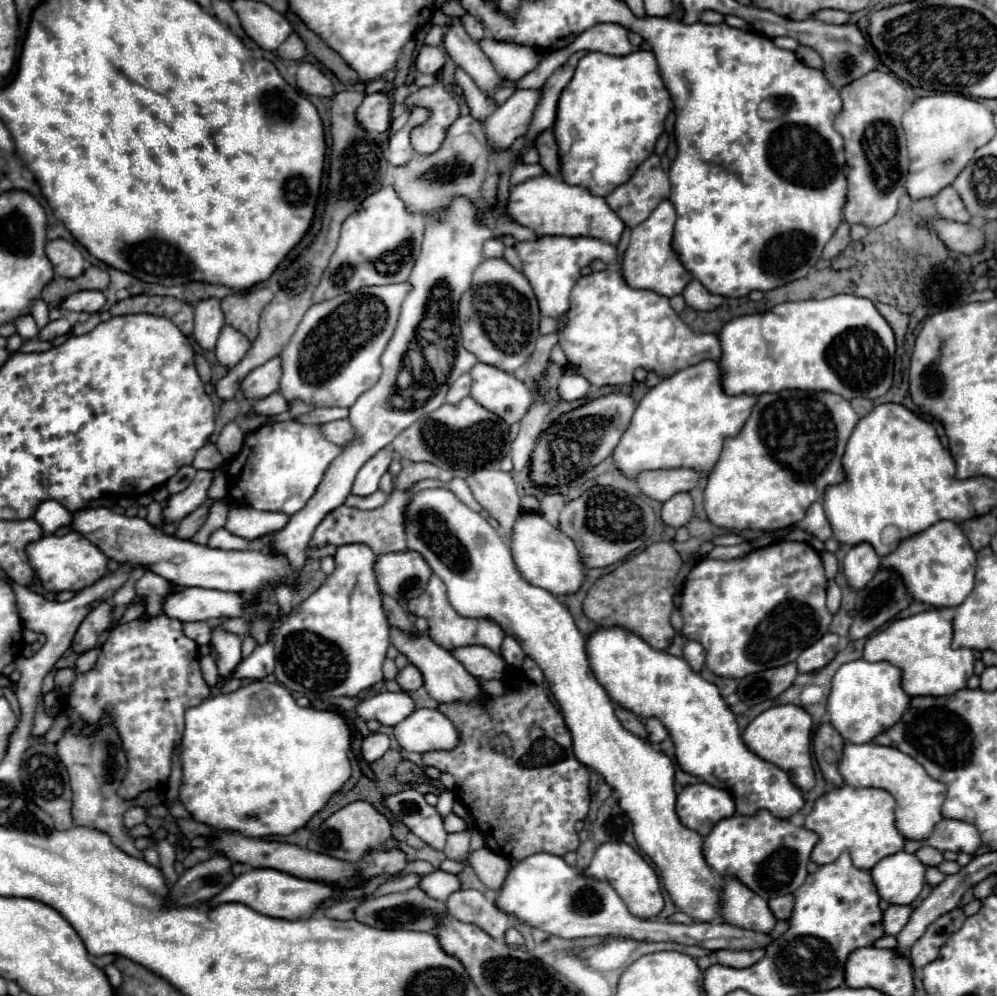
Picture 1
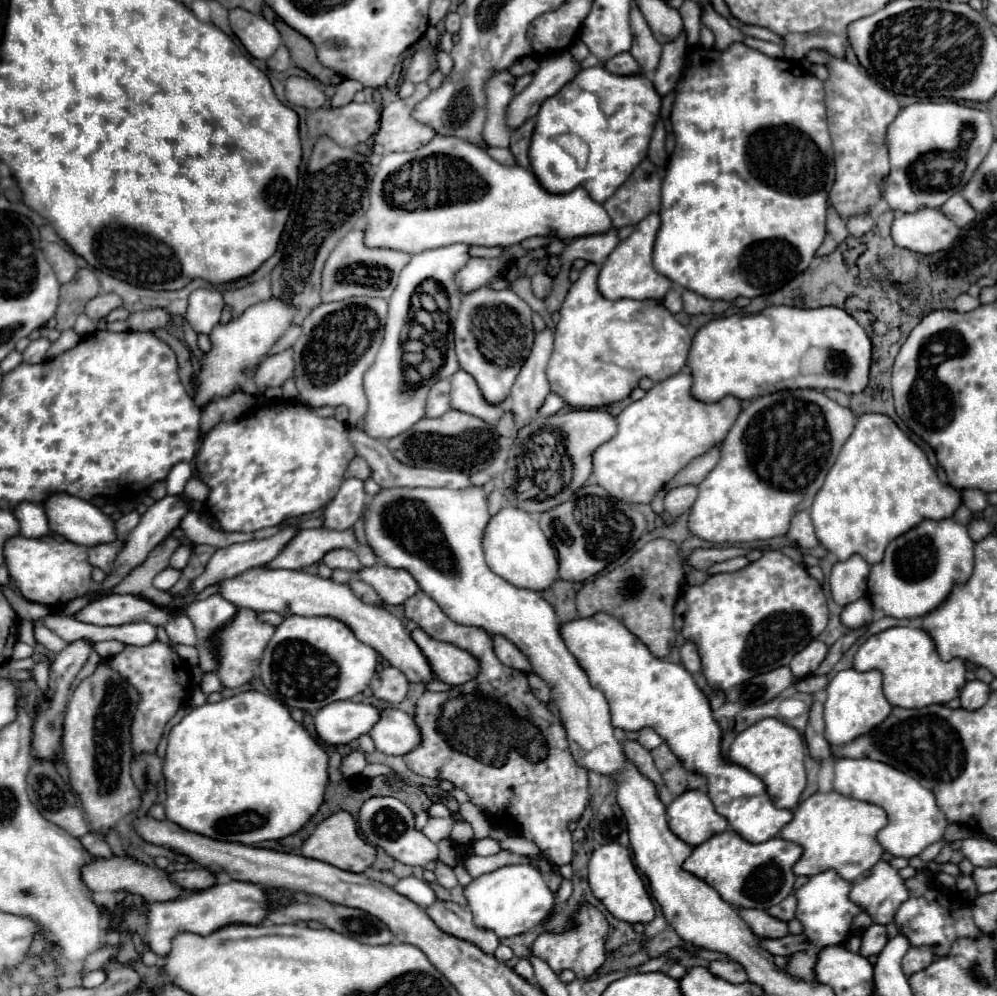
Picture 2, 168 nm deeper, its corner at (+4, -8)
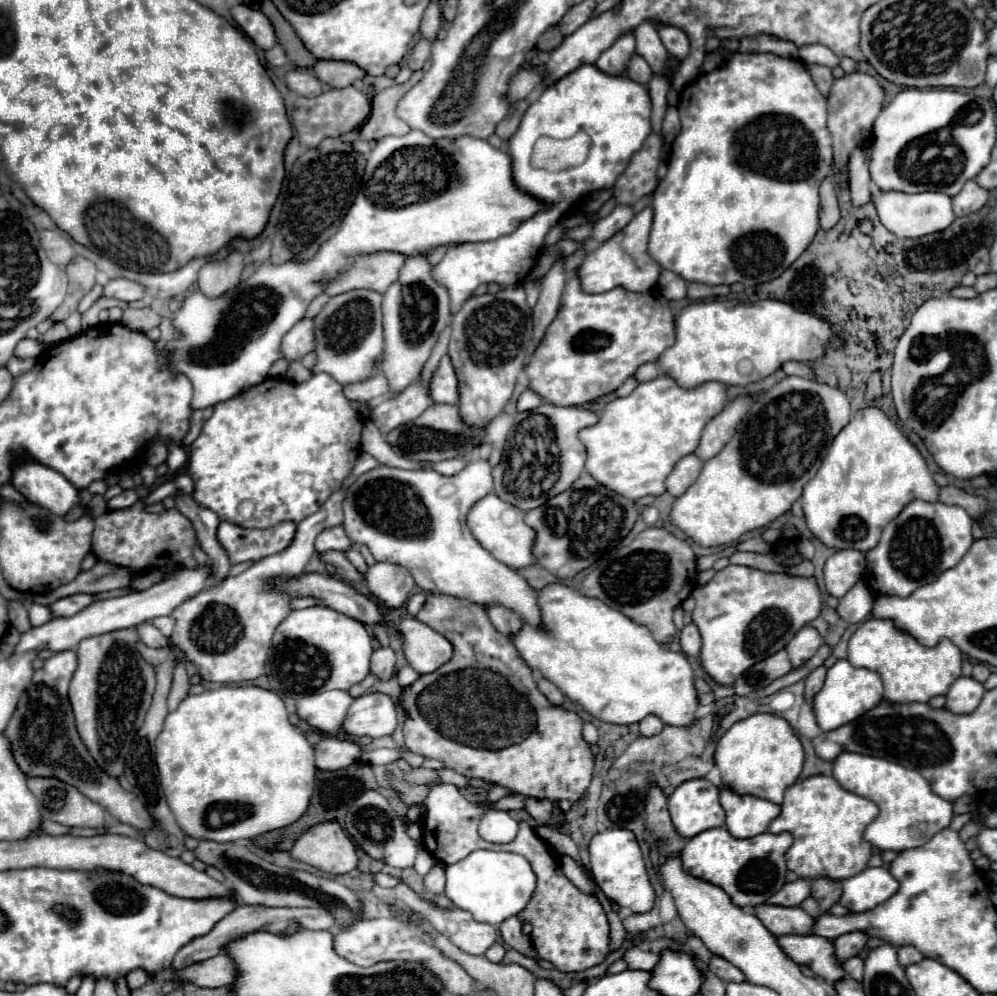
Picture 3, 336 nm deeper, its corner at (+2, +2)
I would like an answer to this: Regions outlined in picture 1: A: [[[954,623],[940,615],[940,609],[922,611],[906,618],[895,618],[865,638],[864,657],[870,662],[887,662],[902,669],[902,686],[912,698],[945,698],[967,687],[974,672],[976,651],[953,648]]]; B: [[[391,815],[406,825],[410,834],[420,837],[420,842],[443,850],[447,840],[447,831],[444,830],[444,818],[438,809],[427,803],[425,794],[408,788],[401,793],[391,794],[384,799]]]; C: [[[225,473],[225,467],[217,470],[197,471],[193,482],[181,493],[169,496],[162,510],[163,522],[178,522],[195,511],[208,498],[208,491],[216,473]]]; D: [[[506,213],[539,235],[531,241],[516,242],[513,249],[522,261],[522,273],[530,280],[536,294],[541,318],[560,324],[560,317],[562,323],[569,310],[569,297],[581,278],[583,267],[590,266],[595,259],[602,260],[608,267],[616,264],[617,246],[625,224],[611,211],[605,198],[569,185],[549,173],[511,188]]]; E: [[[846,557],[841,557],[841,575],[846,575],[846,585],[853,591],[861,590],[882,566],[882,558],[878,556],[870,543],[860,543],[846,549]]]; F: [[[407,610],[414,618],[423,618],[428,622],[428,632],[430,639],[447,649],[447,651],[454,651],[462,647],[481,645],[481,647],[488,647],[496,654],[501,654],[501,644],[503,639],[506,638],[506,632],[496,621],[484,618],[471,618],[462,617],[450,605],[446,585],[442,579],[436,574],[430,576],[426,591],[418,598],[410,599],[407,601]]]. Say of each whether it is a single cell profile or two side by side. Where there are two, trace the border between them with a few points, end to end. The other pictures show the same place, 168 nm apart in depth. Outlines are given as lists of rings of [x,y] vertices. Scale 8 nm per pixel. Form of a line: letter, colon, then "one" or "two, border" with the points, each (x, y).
A: one
B: one
C: one
D: two, border (539, 236), (589, 236), (600, 238), (616, 246)
E: one
F: one

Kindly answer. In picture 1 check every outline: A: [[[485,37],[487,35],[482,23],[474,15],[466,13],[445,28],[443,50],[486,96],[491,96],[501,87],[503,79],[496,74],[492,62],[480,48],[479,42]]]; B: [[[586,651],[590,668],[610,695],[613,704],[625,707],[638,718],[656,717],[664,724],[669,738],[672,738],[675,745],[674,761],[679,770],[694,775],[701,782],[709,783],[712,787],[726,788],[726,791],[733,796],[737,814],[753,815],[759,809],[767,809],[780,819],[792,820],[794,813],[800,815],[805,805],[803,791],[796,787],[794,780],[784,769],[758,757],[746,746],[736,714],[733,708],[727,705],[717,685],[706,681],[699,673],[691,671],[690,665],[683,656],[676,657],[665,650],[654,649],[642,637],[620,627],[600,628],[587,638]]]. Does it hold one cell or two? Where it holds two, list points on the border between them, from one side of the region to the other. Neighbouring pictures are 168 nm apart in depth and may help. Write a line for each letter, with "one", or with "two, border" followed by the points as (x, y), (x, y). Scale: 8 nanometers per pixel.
A: two, border (461, 18), (465, 32), (478, 42)
B: one

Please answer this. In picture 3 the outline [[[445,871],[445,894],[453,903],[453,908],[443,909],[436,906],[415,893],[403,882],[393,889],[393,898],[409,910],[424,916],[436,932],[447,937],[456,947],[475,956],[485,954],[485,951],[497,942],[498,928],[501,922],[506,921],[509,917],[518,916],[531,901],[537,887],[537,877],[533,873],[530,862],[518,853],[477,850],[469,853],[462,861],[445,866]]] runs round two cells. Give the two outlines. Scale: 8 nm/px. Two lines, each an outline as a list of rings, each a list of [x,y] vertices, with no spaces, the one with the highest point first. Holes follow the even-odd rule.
[[[477,850],[462,861],[445,866],[445,871],[445,894],[453,906],[470,912],[476,921],[497,928],[501,922],[518,916],[526,908],[537,887],[537,877],[530,862],[518,853]]]
[[[403,882],[393,889],[393,898],[397,902],[400,902],[400,904],[403,904],[403,906],[409,908],[409,910],[420,913],[420,915],[427,919],[436,932],[447,937],[456,947],[459,947],[470,955],[483,955],[488,948],[497,942],[499,933],[496,926],[476,921],[470,912],[459,909],[459,907],[453,906],[451,909],[438,907],[434,903],[422,898],[418,893],[415,893],[413,889]]]

